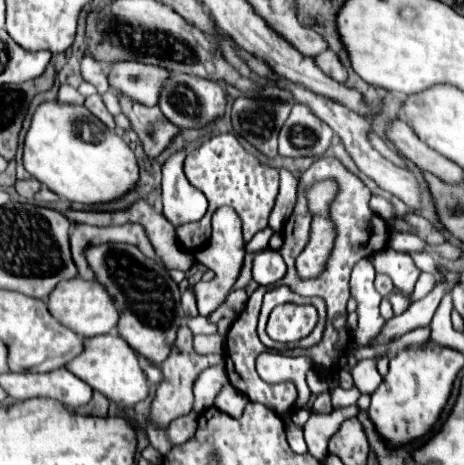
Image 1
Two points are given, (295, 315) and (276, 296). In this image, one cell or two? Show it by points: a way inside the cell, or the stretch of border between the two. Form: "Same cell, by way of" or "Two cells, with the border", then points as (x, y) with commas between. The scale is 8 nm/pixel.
Two cells, with the border (284, 347), (270, 338), (266, 332), (266, 326), (272, 310), (282, 304), (309, 305)

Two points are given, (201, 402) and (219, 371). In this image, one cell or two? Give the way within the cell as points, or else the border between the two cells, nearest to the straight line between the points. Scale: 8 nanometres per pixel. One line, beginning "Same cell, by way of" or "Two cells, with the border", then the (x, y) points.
Same cell, by way of (206, 385)

